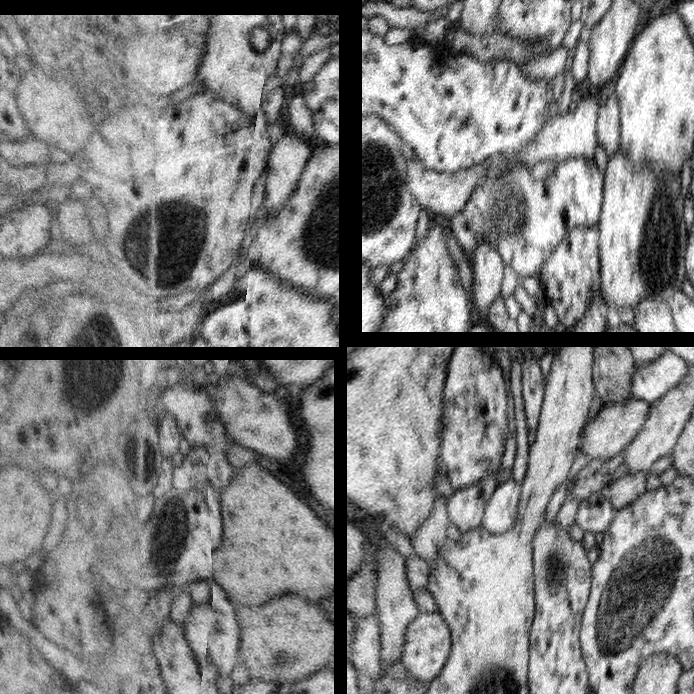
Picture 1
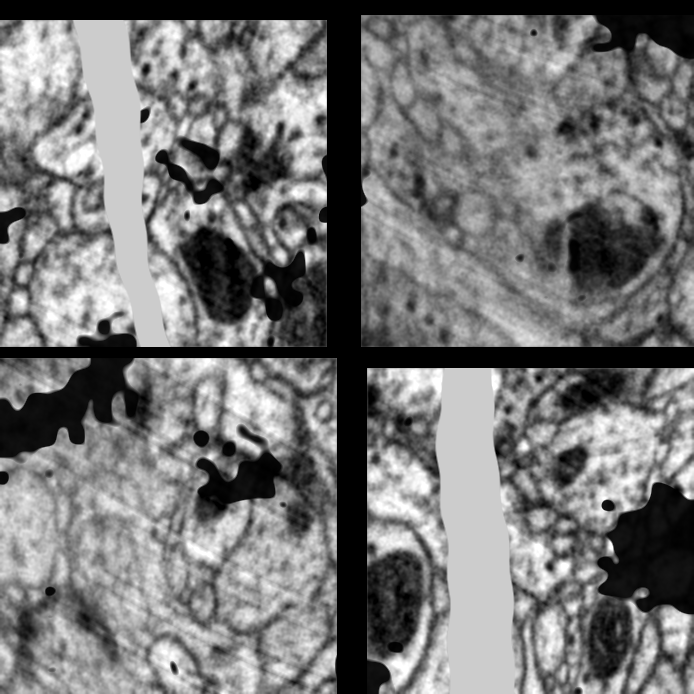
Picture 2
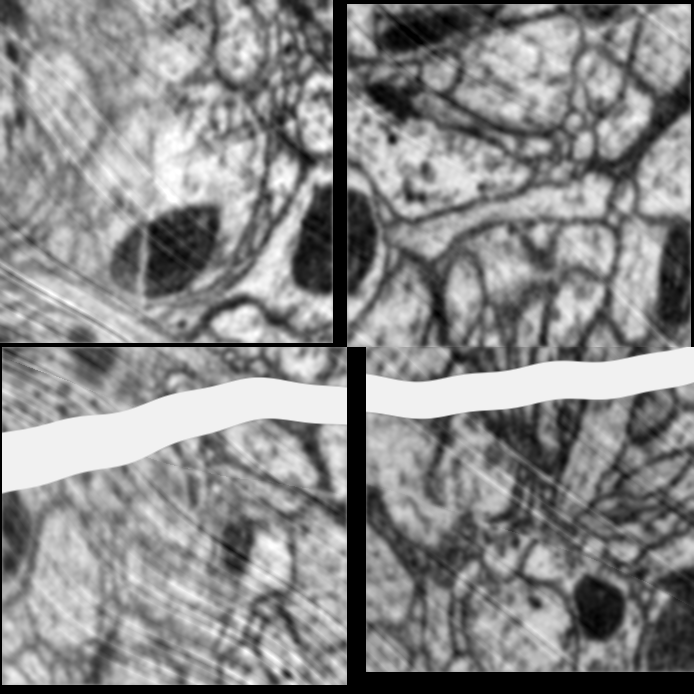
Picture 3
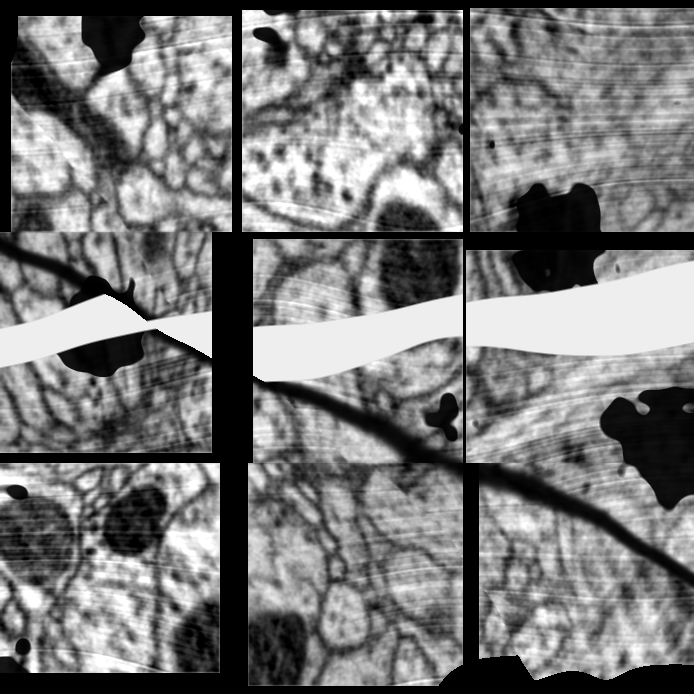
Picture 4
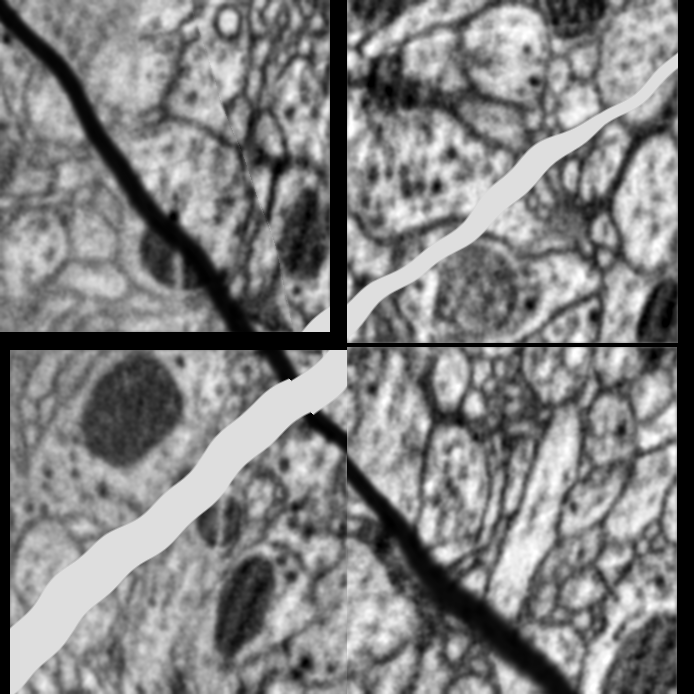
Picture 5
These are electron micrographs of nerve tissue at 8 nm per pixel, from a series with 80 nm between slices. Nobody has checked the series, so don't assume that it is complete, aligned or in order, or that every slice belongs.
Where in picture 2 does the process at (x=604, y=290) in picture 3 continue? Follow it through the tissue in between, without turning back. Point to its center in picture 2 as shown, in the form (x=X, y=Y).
(x=645, y=662)

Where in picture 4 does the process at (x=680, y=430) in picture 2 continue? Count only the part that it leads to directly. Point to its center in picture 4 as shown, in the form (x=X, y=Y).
(x=145, y=72)

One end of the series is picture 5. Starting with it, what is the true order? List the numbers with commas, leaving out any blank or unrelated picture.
5, 1, 3, 4, 2

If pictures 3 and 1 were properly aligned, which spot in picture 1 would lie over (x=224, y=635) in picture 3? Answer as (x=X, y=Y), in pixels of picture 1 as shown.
(x=153, y=596)

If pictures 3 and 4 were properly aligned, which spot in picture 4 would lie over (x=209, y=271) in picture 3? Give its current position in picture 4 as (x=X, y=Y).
(x=509, y=282)

